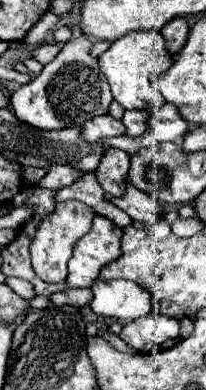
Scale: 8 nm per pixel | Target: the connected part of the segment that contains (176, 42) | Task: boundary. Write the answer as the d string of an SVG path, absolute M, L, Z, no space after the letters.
M174 18L172 22L168 22L168 26L164 26L164 30L160 30L160 34L166 38L168 50L172 50L172 54L178 54L188 40L190 26L184 18Z

